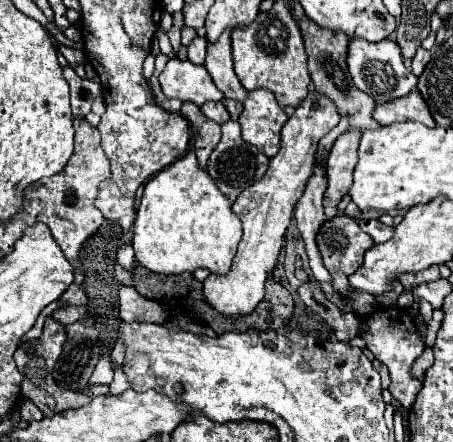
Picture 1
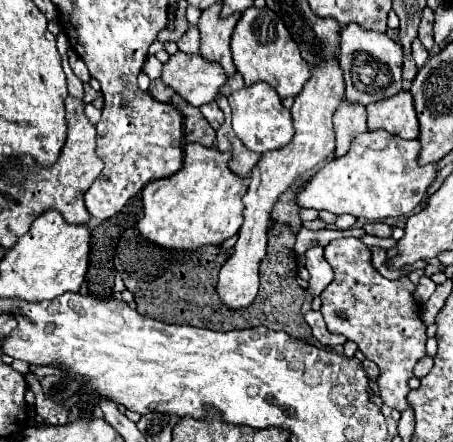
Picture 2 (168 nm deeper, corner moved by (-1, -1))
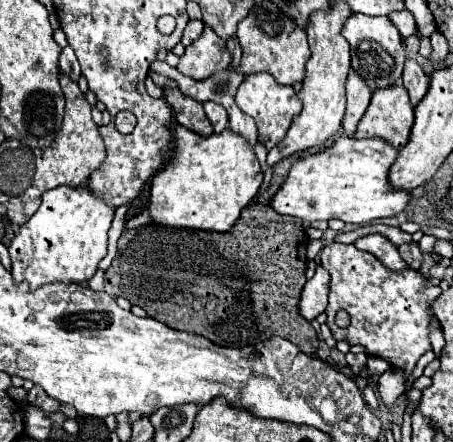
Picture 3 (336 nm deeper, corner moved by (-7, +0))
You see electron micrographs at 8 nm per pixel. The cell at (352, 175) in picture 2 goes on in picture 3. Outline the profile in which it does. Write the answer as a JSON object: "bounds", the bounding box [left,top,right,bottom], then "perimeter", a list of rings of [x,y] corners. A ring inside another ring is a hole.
{"bounds":[271,135,413,225],"perimeter":[[[341,135],[327,151],[301,159],[291,167],[287,181],[271,199],[271,207],[303,221],[341,219],[353,225],[399,215],[409,207],[413,191],[397,189],[389,181],[389,169],[397,155],[399,149],[381,137],[357,139]]]}

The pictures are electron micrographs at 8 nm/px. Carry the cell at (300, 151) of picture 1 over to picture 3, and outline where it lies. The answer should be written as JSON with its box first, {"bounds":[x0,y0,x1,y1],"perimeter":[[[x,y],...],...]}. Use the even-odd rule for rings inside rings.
{"bounds":[267,3,351,167],"perimeter":[[[331,3],[331,13],[315,13],[311,17],[311,23],[307,27],[309,35],[309,47],[311,47],[311,59],[307,61],[307,75],[303,79],[303,89],[297,93],[299,101],[303,103],[303,109],[299,117],[295,117],[295,123],[287,131],[285,139],[267,153],[267,165],[273,167],[279,161],[309,151],[313,147],[321,149],[329,143],[329,139],[341,129],[341,121],[345,115],[345,81],[351,69],[349,59],[349,43],[343,39],[341,29],[351,15],[351,9],[347,3]]]}

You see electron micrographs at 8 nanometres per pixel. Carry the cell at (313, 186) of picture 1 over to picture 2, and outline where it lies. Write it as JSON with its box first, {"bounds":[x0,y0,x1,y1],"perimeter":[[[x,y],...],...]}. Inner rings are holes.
{"bounds":[305,246,333,298],"perimeter":[[[321,246],[309,248],[305,256],[307,256],[305,268],[309,270],[309,286],[307,286],[307,292],[313,298],[313,296],[319,296],[333,282],[333,270],[325,262],[323,248]]]}

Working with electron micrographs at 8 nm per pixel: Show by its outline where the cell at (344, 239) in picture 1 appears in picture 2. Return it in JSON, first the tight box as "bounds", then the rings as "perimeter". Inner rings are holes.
{"bounds":[321,238,427,412],"perimeter":[[[339,238],[339,240],[331,240],[325,246],[325,260],[331,264],[333,272],[335,272],[335,280],[323,290],[321,294],[321,314],[325,318],[327,330],[331,334],[341,334],[347,340],[355,342],[357,348],[379,366],[379,378],[377,378],[377,386],[379,386],[379,396],[381,400],[389,406],[395,408],[399,412],[403,412],[405,408],[409,408],[407,404],[407,394],[409,394],[409,386],[407,380],[413,376],[413,366],[427,356],[425,352],[425,342],[427,342],[427,334],[425,334],[425,324],[421,320],[421,308],[417,306],[413,292],[415,292],[415,284],[402,276],[397,280],[387,280],[383,278],[371,264],[371,250],[359,240],[359,238]],[[337,312],[345,312],[345,320],[341,320],[337,316]]]}

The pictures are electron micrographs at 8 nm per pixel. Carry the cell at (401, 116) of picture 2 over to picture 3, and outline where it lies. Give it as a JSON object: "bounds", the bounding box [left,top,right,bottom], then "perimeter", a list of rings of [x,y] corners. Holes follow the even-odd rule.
{"bounds":[355,85,413,147],"perimeter":[[[395,85],[383,91],[375,91],[367,113],[359,123],[355,137],[373,137],[379,135],[395,147],[405,147],[413,127],[413,105],[405,87]]]}

